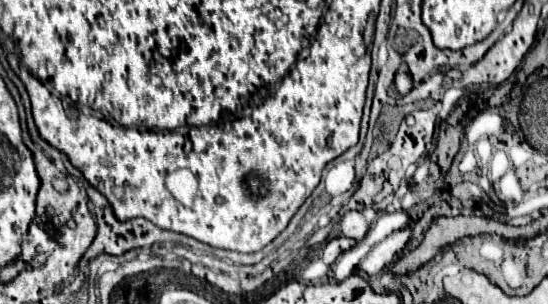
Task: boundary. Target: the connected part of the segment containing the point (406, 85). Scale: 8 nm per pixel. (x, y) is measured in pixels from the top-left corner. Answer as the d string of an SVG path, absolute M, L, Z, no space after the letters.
M398 71L395 74L393 84L395 84L395 90L397 90L401 96L405 96L405 94L413 88L413 80L408 72Z

